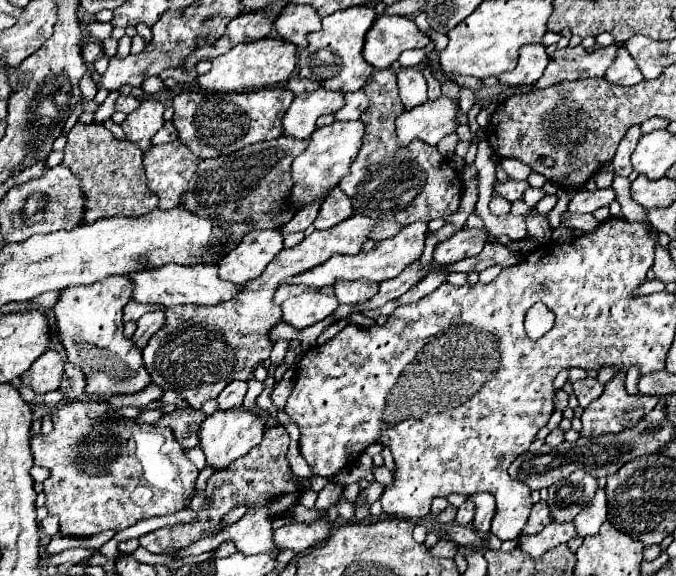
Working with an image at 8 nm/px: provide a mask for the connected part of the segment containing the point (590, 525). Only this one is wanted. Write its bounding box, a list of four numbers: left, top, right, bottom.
[574,489,606,537]

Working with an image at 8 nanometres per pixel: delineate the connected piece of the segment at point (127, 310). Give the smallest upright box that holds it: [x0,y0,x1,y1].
[124,299,160,321]

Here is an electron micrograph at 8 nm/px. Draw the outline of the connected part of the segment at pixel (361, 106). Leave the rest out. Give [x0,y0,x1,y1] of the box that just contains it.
[334,89,370,121]

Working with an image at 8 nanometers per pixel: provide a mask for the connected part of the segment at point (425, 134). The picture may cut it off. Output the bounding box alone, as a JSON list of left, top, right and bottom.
[396,95,458,147]

